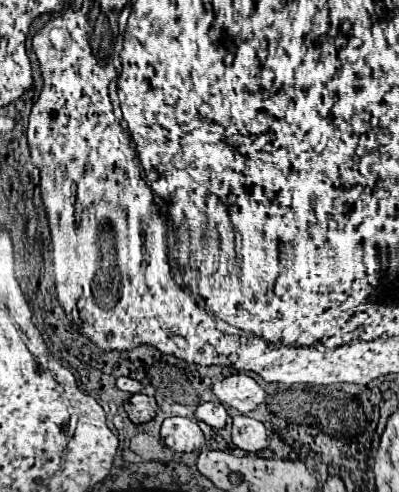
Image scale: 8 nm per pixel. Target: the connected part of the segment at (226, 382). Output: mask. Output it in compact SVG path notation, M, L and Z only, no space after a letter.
M243 373L215 381L213 393L223 405L229 405L239 413L253 411L265 399L265 391L257 385L257 381Z

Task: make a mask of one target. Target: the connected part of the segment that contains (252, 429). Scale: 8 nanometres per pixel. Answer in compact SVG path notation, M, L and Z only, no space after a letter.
M247 415L233 417L233 429L231 431L233 431L233 445L243 449L243 451L257 453L269 445L267 431L265 431L263 423L257 419L251 419Z

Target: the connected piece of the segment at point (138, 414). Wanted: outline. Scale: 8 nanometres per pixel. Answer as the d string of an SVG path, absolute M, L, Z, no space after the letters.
M135 393L131 395L131 399L125 403L125 411L129 415L129 419L139 425L139 423L145 423L145 421L151 421L157 413L157 403L155 403L155 397L149 397L149 395L143 395L143 393Z

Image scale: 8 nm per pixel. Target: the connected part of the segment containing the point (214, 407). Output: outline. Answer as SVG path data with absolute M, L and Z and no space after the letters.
M203 403L197 407L195 417L207 425L211 425L213 429L221 429L227 425L227 409L221 403Z

